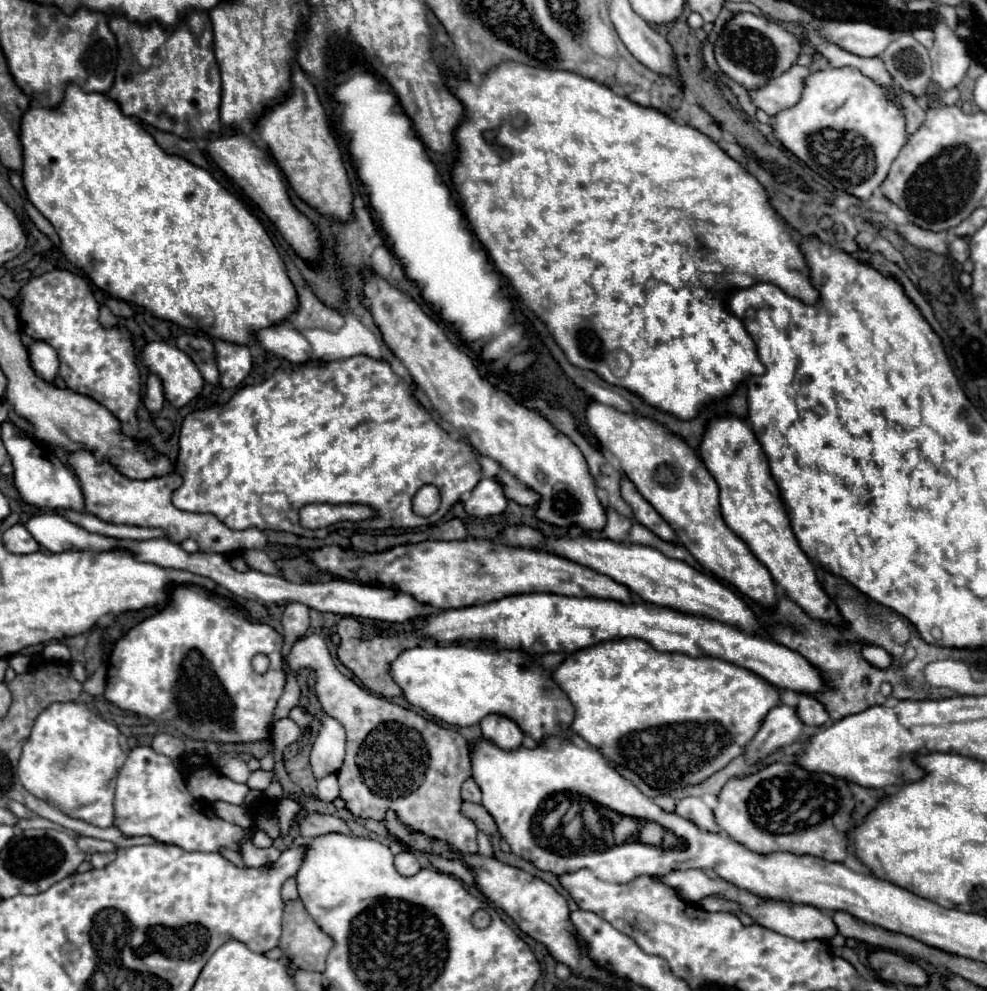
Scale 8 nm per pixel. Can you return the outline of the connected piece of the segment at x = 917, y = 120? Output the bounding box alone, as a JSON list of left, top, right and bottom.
[901,93,925,135]

